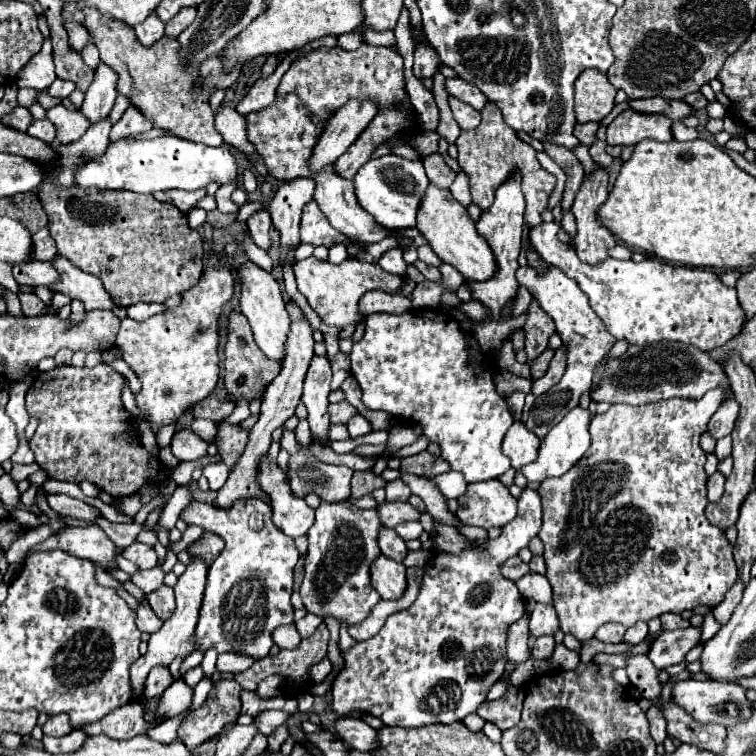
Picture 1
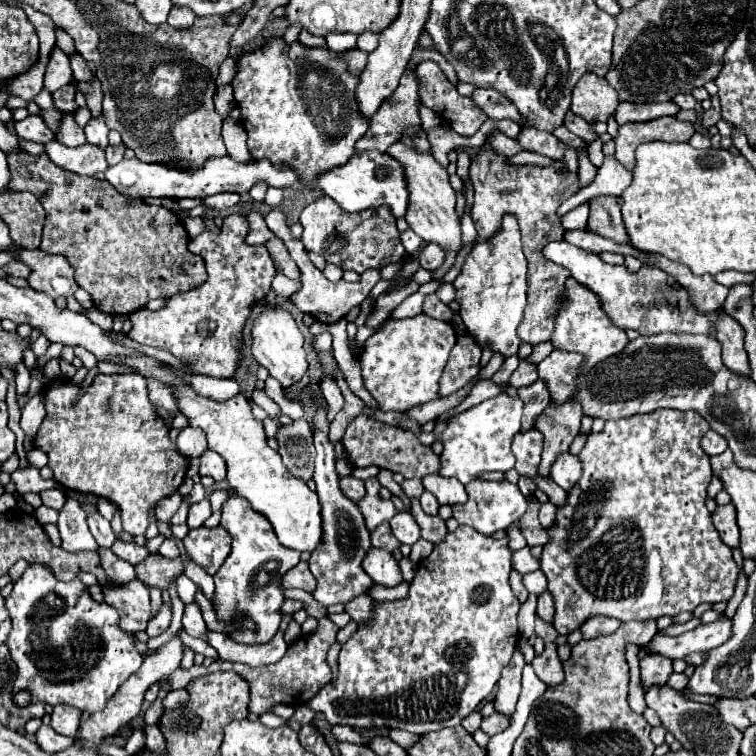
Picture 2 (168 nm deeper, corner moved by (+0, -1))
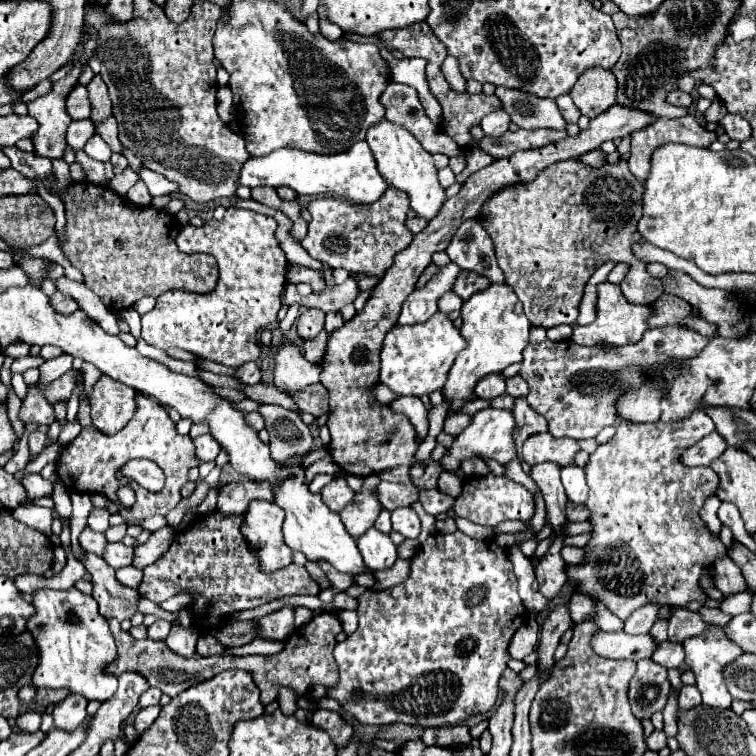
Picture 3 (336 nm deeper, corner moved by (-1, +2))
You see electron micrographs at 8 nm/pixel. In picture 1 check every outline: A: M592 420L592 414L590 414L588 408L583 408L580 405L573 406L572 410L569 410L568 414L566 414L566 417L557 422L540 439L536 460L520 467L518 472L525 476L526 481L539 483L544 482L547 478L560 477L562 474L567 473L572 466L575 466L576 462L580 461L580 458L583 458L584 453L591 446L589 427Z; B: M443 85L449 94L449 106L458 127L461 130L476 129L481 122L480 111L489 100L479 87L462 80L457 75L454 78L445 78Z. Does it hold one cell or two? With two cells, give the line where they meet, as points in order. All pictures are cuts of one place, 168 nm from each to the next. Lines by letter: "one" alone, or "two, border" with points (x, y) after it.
A: one
B: two, border (449, 96), (457, 97), (479, 111)

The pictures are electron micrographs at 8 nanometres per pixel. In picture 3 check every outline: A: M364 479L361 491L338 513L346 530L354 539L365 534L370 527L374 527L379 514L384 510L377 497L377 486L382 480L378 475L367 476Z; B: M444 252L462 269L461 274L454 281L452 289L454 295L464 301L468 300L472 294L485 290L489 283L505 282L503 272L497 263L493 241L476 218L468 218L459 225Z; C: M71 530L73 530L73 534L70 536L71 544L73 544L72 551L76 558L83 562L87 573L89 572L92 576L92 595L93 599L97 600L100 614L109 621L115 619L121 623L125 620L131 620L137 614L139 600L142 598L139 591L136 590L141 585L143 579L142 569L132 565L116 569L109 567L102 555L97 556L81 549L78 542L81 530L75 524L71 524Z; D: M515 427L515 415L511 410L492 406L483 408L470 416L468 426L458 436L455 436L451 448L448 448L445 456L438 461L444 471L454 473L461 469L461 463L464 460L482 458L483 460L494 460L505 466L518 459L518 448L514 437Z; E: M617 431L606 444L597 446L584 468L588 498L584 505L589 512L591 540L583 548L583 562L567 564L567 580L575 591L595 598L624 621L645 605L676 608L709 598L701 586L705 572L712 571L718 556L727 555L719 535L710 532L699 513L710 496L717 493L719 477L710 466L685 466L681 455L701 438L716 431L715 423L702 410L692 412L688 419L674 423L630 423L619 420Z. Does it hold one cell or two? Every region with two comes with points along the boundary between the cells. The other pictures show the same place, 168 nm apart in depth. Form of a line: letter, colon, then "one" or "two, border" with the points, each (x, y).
A: one
B: two, border (462, 270), (476, 271), (484, 275), (490, 282)
C: two, border (115, 569), (115, 576), (124, 585), (136, 588)
D: one
E: one

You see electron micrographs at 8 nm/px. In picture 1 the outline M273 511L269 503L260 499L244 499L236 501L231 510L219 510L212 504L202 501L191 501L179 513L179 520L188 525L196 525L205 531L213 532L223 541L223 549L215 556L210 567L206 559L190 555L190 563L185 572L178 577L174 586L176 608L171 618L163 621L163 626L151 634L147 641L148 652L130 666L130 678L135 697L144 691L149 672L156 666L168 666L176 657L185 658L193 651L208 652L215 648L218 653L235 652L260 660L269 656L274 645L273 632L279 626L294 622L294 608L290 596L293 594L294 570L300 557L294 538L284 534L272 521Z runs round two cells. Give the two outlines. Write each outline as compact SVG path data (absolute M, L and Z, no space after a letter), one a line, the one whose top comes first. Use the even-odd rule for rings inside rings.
M241 498L231 510L219 510L212 507L211 503L193 500L179 513L179 520L213 532L223 541L222 551L215 556L208 570L199 619L193 635L193 651L205 653L215 648L218 653L235 652L258 661L269 656L274 645L274 630L279 626L295 623L295 609L292 608L290 596L293 594L294 567L301 553L295 546L295 539L284 534L272 521L272 516L269 503L253 498Z
M190 555L190 563L186 565L185 572L178 577L178 582L173 588L176 598L174 614L168 620L163 621L160 630L151 634L147 641L148 652L130 666L131 684L136 698L139 697L141 691L144 691L146 680L152 669L156 666L168 666L176 657L184 659L185 656L193 653L193 635L199 619L208 570L206 559Z

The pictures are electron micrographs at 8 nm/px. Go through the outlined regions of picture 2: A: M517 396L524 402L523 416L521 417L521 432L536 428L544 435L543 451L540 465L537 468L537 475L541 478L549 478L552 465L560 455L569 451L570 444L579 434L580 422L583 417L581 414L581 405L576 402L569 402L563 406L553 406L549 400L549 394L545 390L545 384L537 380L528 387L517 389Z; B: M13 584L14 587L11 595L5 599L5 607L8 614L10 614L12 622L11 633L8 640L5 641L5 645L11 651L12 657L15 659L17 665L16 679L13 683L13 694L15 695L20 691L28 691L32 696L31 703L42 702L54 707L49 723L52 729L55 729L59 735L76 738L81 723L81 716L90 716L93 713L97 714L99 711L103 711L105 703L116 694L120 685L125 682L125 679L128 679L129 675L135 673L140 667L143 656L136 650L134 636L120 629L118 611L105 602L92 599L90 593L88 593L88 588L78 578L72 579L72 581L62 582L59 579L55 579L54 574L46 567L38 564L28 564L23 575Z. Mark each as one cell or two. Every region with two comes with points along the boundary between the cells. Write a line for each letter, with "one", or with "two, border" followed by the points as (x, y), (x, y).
A: two, border (550, 403), (535, 421), (535, 427)
B: two, border (54, 707), (61, 703), (71, 704), (84, 714)

